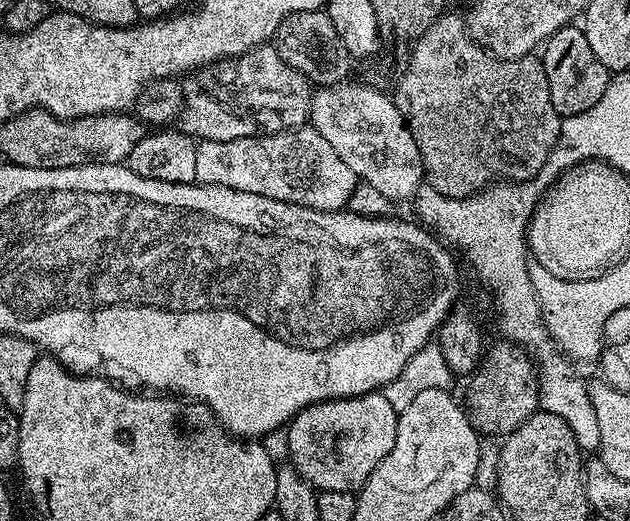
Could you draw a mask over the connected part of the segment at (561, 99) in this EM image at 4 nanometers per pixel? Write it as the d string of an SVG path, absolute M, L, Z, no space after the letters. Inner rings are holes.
M568 24L560 28L552 38L548 38L541 50L541 61L545 68L545 80L549 80L549 96L553 99L553 108L557 108L560 118L577 116L577 112L589 112L612 80L612 71L597 60L589 40L585 40L582 25Z

